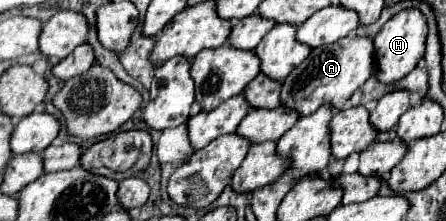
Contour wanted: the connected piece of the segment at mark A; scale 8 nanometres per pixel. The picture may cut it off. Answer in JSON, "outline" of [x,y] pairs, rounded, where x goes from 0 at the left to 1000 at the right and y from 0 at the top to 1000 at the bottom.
{"outline":[[[767,172],[749,199],[704,217],[691,262],[646,335],[632,371],[628,462],[646,498],[664,498],[673,525],[704,516],[717,480],[735,471],[749,498],[767,498],[771,462],[839,335],[839,190],[834,172]]]}

